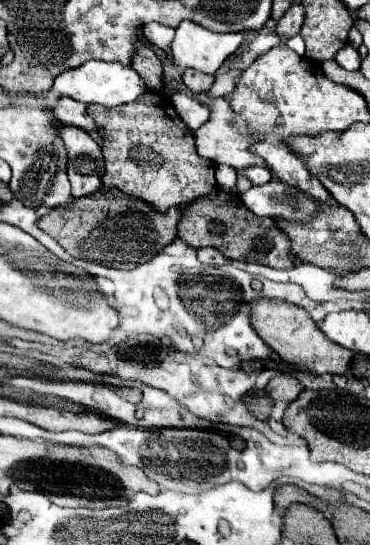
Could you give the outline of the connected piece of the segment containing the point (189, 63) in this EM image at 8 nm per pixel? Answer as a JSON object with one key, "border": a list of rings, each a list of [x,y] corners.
{"border":[[[181,21],[181,25],[175,29],[175,39],[171,43],[171,59],[167,61],[165,75],[179,77],[189,67],[213,75],[221,67],[221,63],[239,49],[241,43],[243,43],[243,33],[215,33],[191,21]]]}

